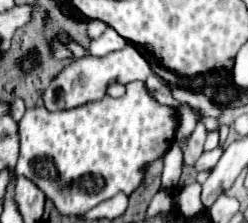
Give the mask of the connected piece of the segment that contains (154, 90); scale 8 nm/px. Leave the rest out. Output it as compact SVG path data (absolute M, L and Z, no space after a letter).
M126 45L124 49L120 51L114 51L102 59L98 57L82 57L70 65L64 67L64 71L50 83L48 91L44 91L42 99L44 99L44 107L48 111L62 111L62 105L64 109L74 109L74 107L80 107L84 103L90 103L90 101L100 101L102 97L106 97L106 89L110 83L132 83L132 81L142 81L148 89L148 93L158 101L158 103L170 103L170 105L176 105L174 99L170 97L168 89L164 87L162 79L158 79L152 69L150 69L150 63L148 59L134 47L134 45Z

